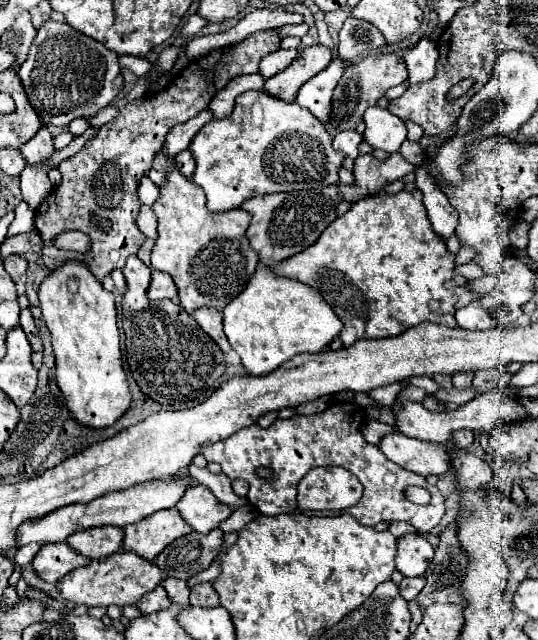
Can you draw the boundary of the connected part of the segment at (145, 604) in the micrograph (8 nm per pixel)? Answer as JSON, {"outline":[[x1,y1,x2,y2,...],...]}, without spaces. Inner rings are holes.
{"outline":[[158,585,152,593,144,595,144,597,136,603,136,607,138,607,138,609,140,609,140,613,144,615,144,613,154,613,154,611,164,609,164,607,168,607,168,603,170,603,170,599,168,599,168,595,166,595,164,587,162,587,162,585]]}

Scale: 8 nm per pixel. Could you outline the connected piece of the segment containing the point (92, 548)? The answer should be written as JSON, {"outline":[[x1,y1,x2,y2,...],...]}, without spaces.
{"outline":[[96,527,74,533,68,537,68,545,82,555,94,555,90,559,104,559,122,547,124,531,120,527]]}

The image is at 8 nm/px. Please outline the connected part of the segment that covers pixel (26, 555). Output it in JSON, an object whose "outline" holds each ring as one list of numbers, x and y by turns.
{"outline":[[30,543,30,545,24,545,24,547,20,547,20,549,16,551,14,561,16,561,18,565,26,567,26,565,32,563,32,559,36,557,36,553,38,553,40,549,42,549,42,543]]}

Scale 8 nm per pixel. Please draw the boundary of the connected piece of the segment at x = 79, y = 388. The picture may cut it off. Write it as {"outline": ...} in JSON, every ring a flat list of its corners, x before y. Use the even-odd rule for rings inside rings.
{"outline":[[64,261,64,265,48,271,46,279,38,289,40,309,46,321,46,327,52,335,52,347,56,355,56,383,66,399,66,405,74,419,88,427,108,427,114,425,122,413,130,407,130,391,126,383,126,375,122,369,122,353,120,353,120,335,116,327,116,303,114,293,106,291,100,281,94,279,90,267,80,261]]}

